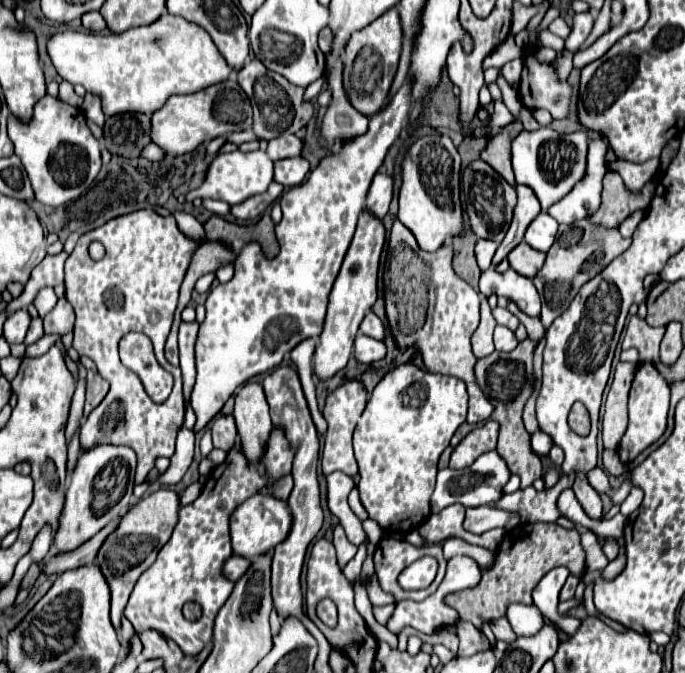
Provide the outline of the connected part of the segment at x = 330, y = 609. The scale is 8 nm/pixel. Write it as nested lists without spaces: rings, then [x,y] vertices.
[[[318,606],[318,618],[320,618],[328,628],[336,626],[336,618],[338,618],[336,608],[334,608],[334,606]]]

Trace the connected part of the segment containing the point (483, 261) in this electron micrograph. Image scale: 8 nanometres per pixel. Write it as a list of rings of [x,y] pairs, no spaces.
[[[478,240],[474,254],[476,254],[476,262],[480,266],[480,270],[488,270],[492,264],[492,256],[496,252],[498,244],[496,242],[488,242],[488,240]]]

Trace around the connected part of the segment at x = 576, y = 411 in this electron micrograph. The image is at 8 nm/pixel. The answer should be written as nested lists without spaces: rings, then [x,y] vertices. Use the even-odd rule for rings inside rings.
[[[576,402],[576,404],[572,406],[572,410],[570,410],[570,414],[568,414],[568,424],[570,424],[570,428],[572,428],[578,436],[588,434],[588,430],[590,430],[590,418],[588,418],[588,410],[586,410],[580,402]]]

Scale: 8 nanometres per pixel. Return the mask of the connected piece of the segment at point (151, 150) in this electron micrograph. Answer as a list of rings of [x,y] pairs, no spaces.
[[[152,142],[142,150],[141,156],[150,161],[161,161],[165,154],[159,146]]]

